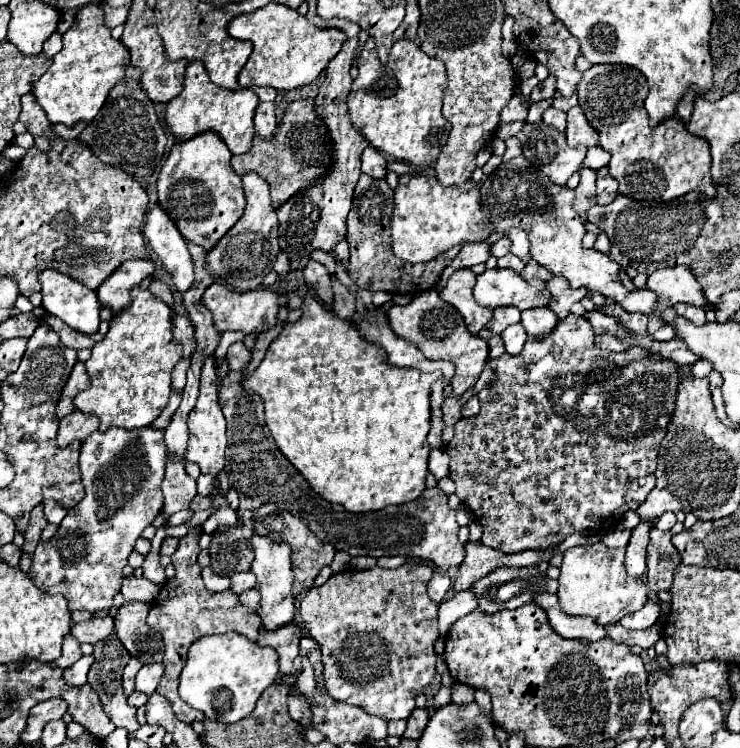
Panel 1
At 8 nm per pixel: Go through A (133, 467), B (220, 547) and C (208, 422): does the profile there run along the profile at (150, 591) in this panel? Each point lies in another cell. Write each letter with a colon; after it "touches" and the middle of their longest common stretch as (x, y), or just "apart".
A: touches (121, 584)
B: apart
C: apart

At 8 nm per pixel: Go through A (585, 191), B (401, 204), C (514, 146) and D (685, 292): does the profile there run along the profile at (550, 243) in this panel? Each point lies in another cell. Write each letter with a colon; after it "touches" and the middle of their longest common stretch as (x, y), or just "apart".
A: touches (573, 203)
B: touches (483, 210)
C: touches (512, 158)
D: touches (655, 298)

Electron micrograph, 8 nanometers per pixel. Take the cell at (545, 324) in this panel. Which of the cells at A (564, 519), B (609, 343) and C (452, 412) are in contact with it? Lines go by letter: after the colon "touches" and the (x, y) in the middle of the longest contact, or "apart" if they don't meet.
A: touches (547, 335)
B: apart
C: apart

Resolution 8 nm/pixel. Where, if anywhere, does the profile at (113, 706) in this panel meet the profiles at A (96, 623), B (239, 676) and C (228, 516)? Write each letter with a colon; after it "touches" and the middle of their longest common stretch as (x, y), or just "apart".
A: touches (103, 638)
B: apart
C: apart

